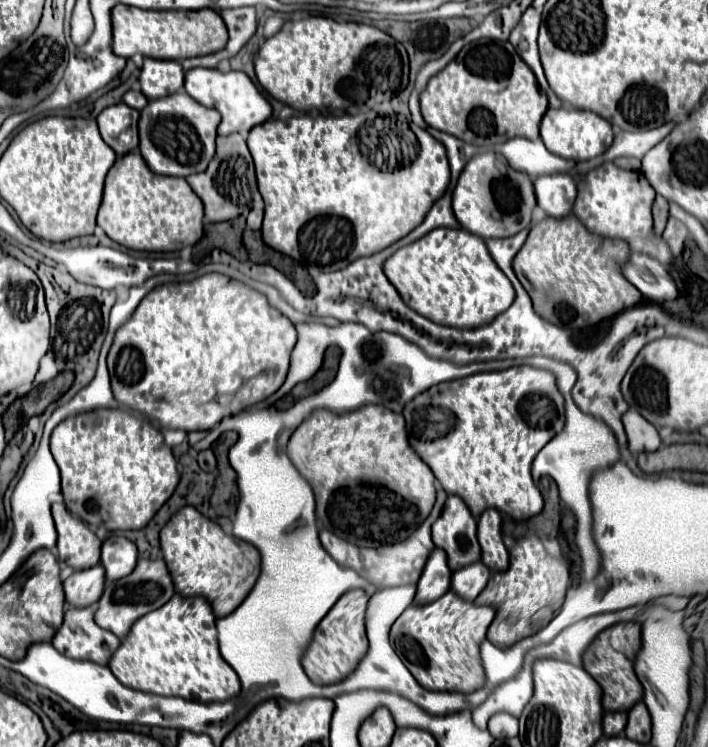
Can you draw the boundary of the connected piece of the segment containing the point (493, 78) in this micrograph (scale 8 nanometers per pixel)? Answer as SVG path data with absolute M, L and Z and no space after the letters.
M481 39L481 43L465 45L459 55L429 83L421 93L421 113L429 127L451 133L461 141L477 145L481 149L491 149L497 143L503 143L511 137L539 139L539 123L547 111L547 95L539 89L533 71L517 55L515 47L507 41Z

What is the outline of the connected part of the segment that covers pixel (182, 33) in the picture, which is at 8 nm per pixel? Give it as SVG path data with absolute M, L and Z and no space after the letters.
M129 5L113 7L113 53L119 57L133 57L141 53L153 59L187 59L217 53L227 45L227 27L213 9L198 11L143 10Z

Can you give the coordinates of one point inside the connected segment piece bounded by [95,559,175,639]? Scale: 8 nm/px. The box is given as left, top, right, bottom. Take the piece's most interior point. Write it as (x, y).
(149, 586)

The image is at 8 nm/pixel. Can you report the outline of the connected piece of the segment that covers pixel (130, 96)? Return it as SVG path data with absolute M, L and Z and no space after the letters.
M127 91L123 99L125 99L125 103L127 103L129 107L135 107L137 111L141 111L141 109L147 105L147 101L149 101L141 91Z

